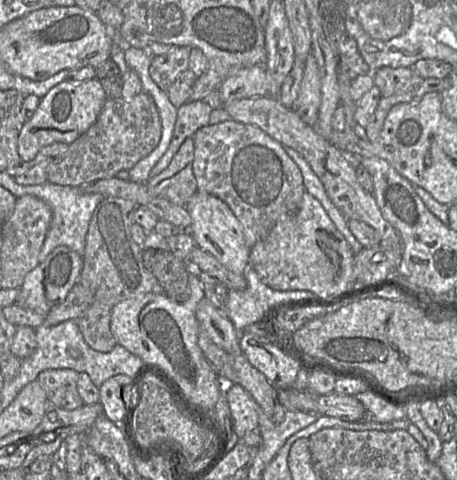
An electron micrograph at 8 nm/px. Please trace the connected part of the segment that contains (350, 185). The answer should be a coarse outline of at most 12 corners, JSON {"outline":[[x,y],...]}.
{"outline":[[278,98],[226,101],[232,120],[296,150],[346,218],[380,244],[401,244],[356,170],[362,157],[333,146]]}

